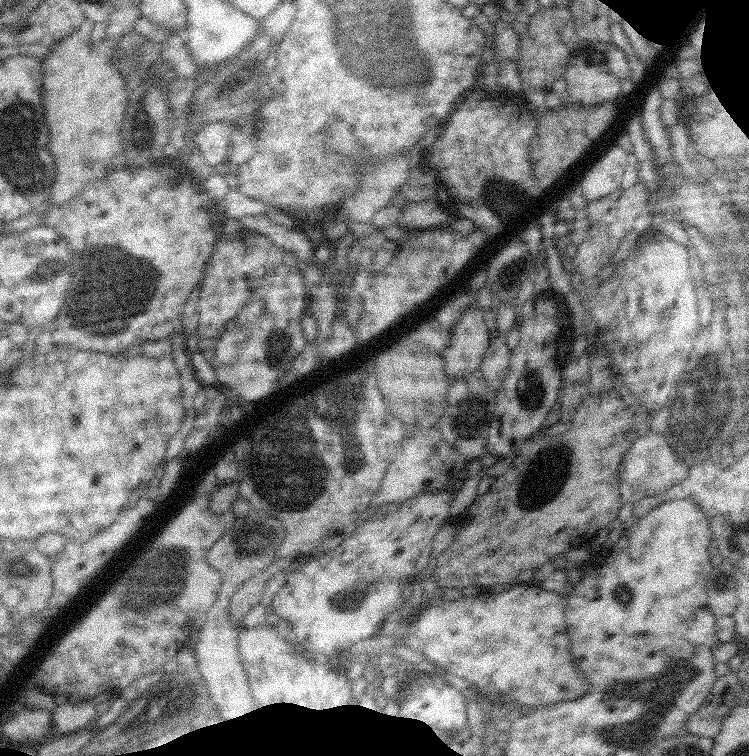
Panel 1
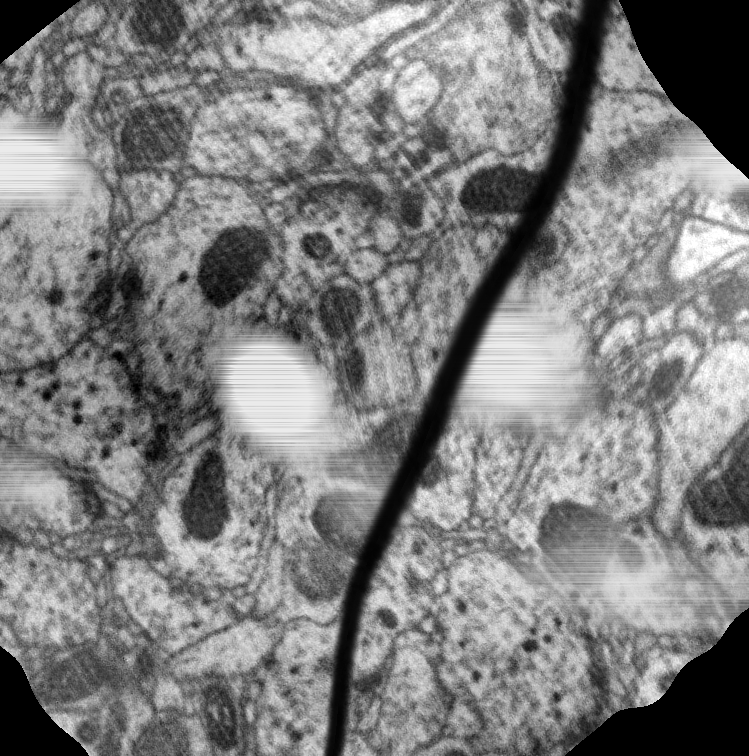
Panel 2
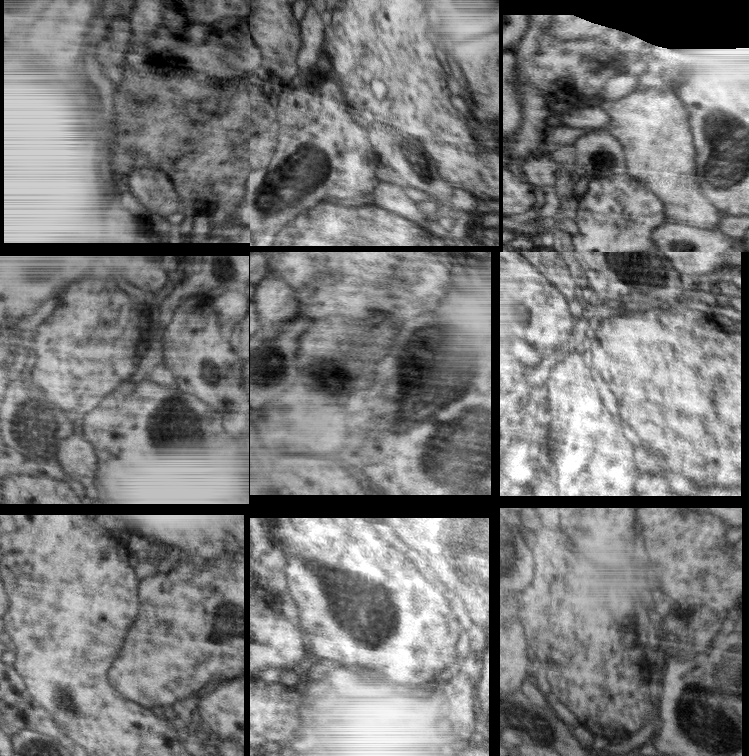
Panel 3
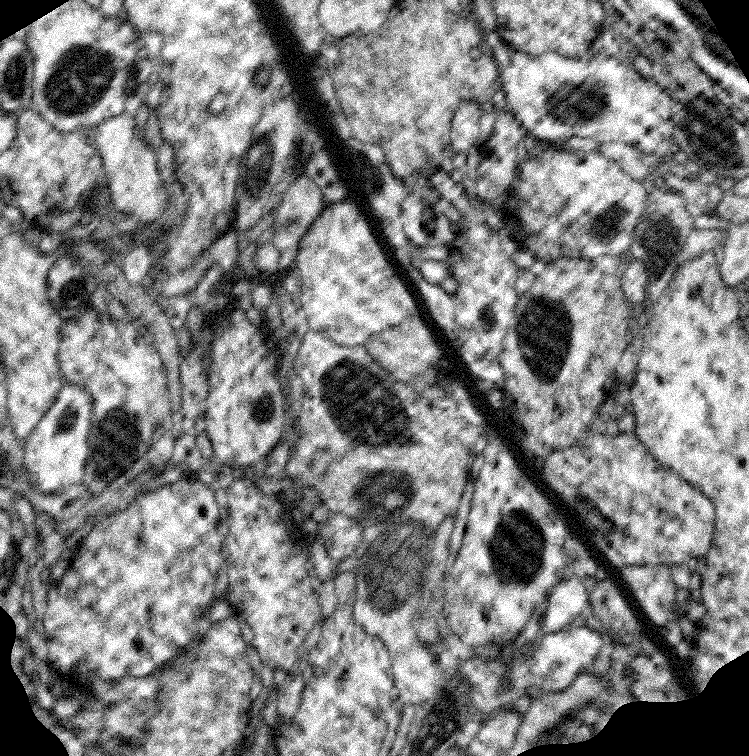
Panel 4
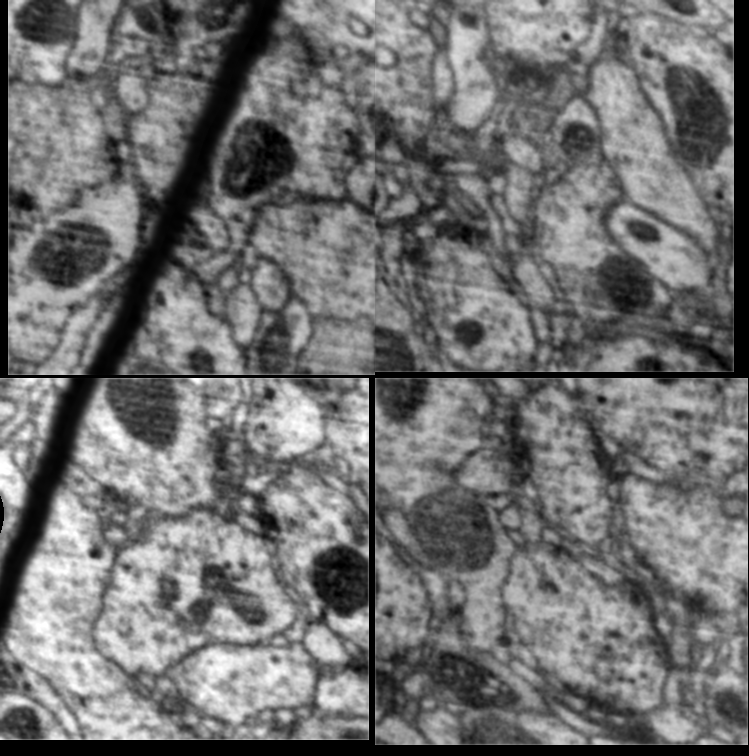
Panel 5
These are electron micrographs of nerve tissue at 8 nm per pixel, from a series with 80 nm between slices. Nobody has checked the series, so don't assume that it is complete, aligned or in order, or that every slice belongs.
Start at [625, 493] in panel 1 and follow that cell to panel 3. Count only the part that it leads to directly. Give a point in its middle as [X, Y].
[78, 458]

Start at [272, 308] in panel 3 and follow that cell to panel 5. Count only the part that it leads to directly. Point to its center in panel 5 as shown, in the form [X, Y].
[271, 288]

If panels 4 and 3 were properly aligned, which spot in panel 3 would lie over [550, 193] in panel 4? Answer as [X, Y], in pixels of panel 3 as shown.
[103, 321]

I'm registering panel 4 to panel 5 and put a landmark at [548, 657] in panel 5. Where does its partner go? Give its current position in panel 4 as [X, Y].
[375, 731]

